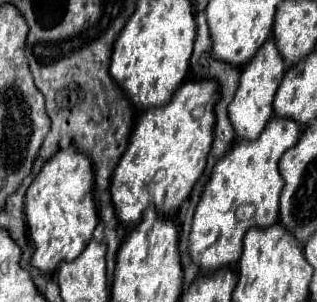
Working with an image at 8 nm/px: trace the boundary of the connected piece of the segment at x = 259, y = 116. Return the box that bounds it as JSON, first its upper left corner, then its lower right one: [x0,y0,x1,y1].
[229,39,285,141]

